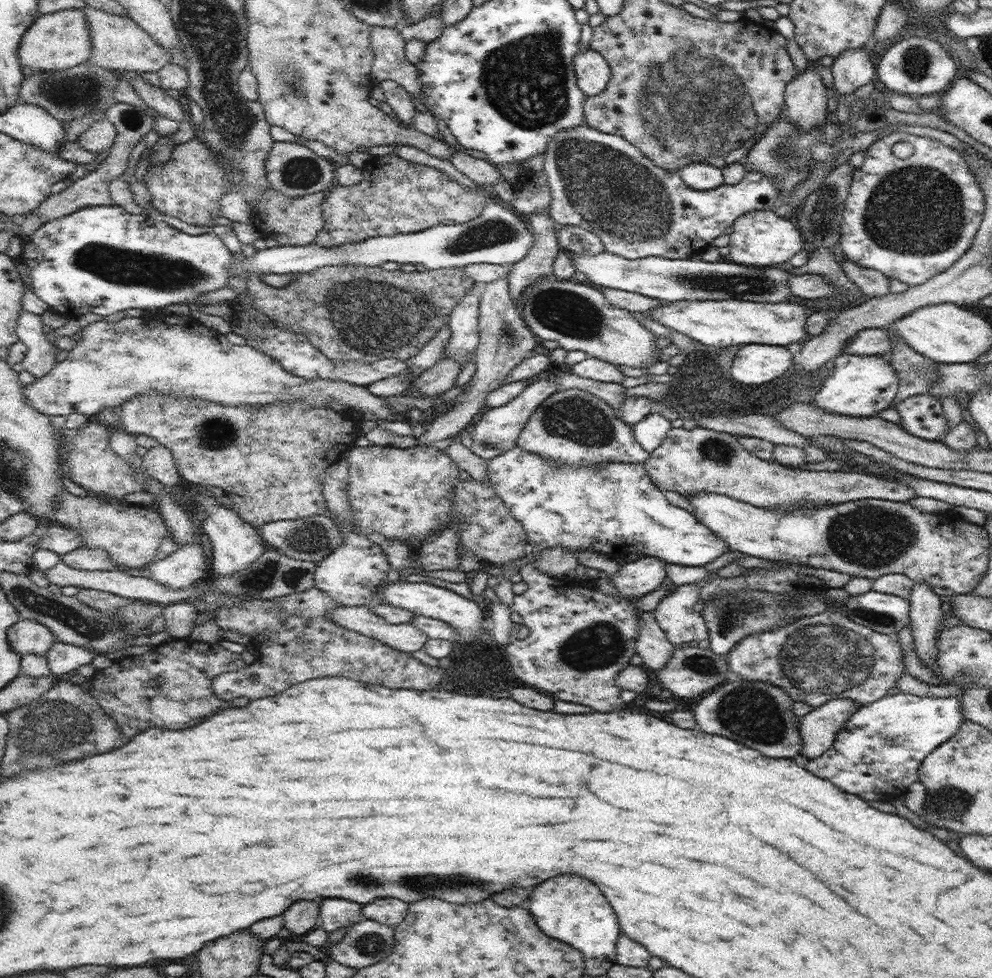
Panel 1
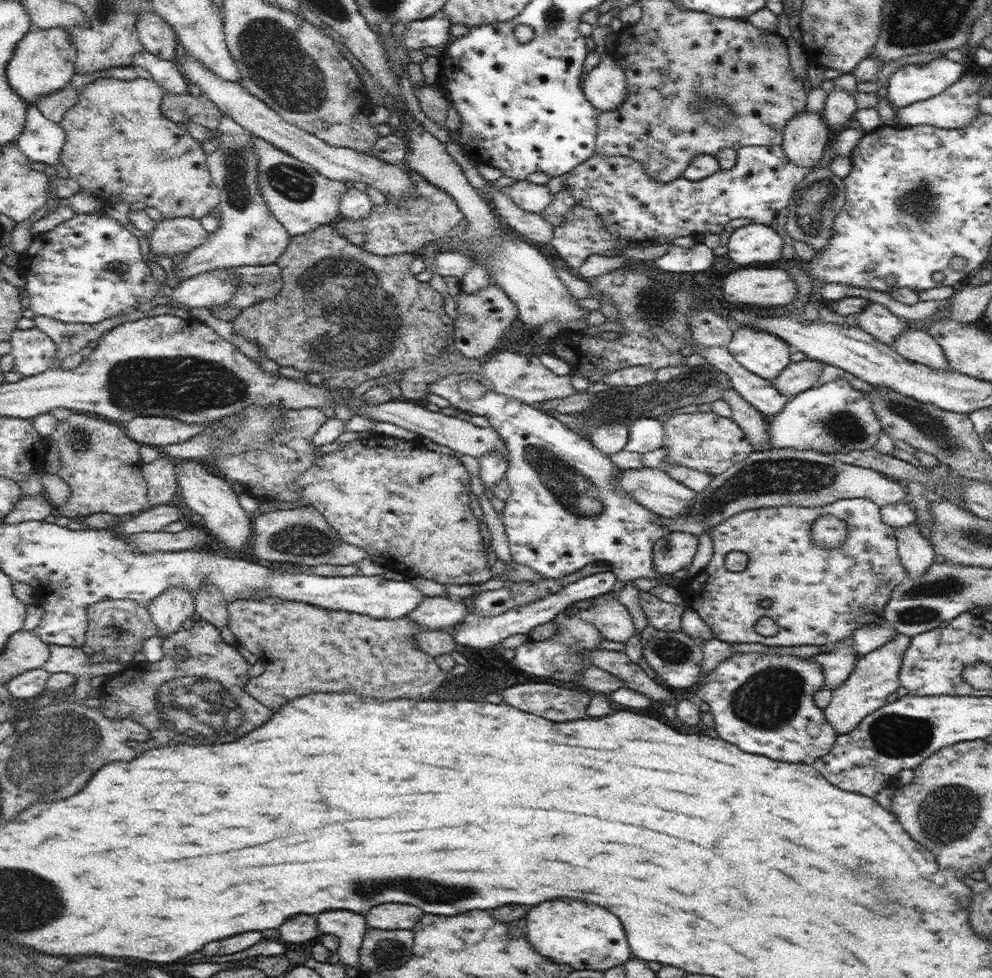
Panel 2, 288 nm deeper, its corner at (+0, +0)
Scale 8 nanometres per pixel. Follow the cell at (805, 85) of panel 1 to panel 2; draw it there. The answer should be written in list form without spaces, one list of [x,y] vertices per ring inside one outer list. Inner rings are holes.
[[[803,110],[783,130],[783,154],[799,168],[815,168],[823,158],[823,152],[831,140],[829,128],[821,114],[809,114]]]

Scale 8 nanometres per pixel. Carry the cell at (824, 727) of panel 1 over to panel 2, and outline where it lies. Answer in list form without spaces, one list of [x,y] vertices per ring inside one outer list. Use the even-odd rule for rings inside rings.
[[[895,634],[893,638],[895,640],[885,642],[885,646],[879,646],[869,656],[857,658],[849,678],[837,690],[833,690],[831,702],[823,710],[823,716],[825,716],[825,722],[829,722],[829,726],[835,728],[837,736],[849,734],[853,728],[857,728],[867,714],[873,714],[875,710],[885,706],[887,704],[885,698],[893,692],[897,692],[897,688],[901,686],[899,684],[899,666],[901,666],[903,652],[907,652],[907,648],[911,644],[911,638],[905,634]]]

